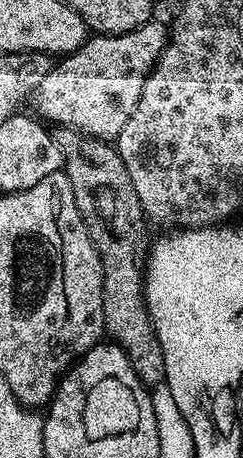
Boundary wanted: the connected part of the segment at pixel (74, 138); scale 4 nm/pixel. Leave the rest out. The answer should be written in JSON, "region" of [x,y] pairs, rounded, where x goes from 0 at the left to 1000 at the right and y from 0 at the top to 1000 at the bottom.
{"region":[[[222,275],[206,295],[214,306],[230,306],[230,323],[247,323],[255,371],[296,402],[313,454],[412,559],[432,727],[527,777],[560,821],[605,847],[671,841],[683,830],[675,769],[658,760],[617,683],[601,679],[593,640],[593,548],[609,537],[609,485],[560,428],[560,410],[543,410],[527,367],[510,367],[510,349],[449,308],[366,301],[358,293],[288,275]]]}

